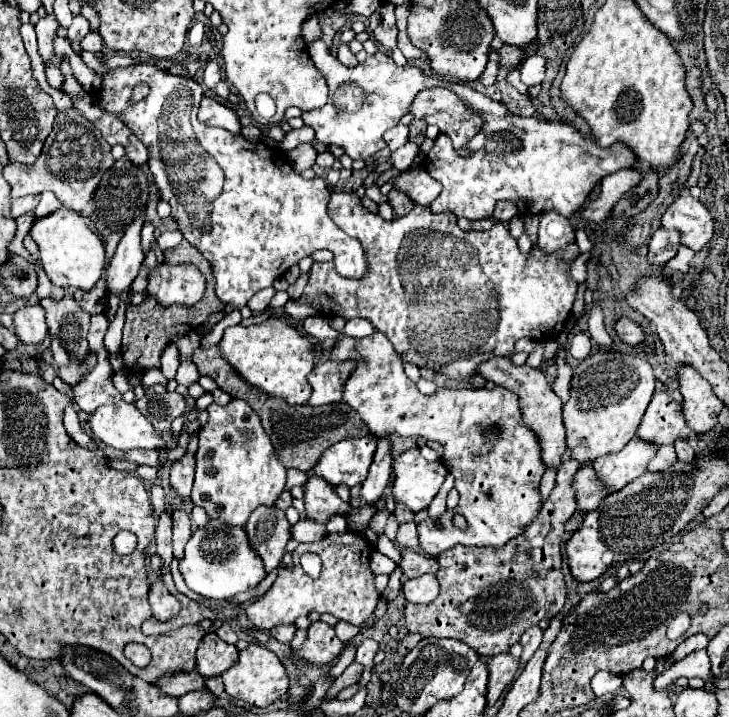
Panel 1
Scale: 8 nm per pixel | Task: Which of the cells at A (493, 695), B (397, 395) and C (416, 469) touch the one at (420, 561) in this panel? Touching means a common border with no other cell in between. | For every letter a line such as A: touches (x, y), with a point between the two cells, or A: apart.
A: apart
B: touches (430, 554)
C: apart

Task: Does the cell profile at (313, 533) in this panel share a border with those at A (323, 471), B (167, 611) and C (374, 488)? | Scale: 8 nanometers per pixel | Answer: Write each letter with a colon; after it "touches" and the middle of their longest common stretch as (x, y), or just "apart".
A: apart
B: apart
C: apart

